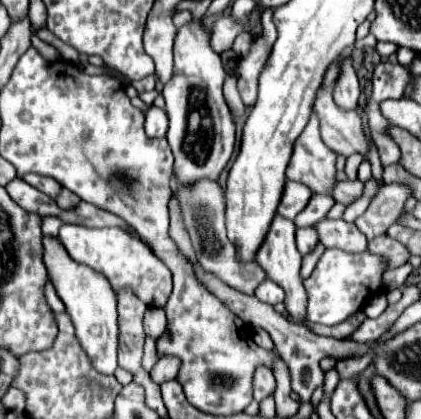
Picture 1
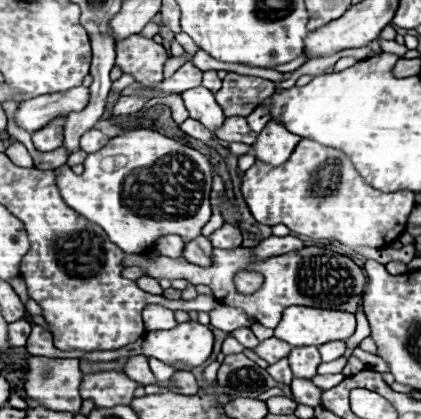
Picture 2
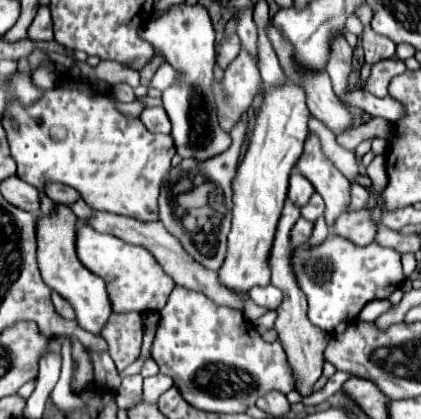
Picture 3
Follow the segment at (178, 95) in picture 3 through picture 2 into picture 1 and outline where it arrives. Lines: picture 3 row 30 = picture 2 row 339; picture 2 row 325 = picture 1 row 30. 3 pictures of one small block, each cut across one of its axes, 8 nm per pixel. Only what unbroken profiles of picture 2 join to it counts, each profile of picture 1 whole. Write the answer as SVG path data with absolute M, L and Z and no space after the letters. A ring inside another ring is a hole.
M202 24L182 26L174 40L174 76L162 90L170 120L166 138L174 154L174 176L180 188L194 186L204 178L216 182L232 158L236 126L222 96L224 78L222 58L210 48L210 34L202 30Z

